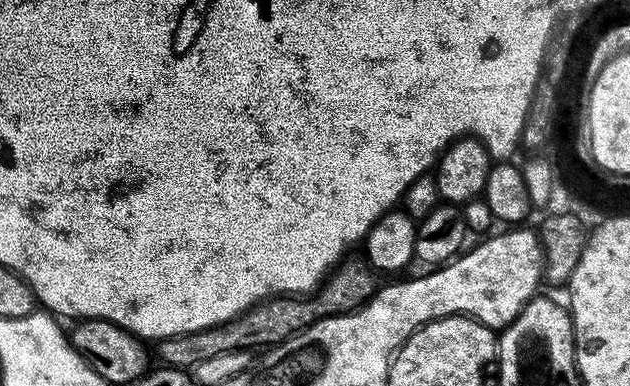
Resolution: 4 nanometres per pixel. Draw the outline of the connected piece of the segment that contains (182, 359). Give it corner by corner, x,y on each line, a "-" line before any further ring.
365,264
337,266
325,278
324,284
316,295
306,295
301,299
267,299
252,309
246,310
240,317
226,321
211,329
201,329
195,333
185,333
179,337
163,337
157,342
158,357
163,366
172,369
193,370
205,360
221,353
234,353
238,350
253,350
254,345
274,345
285,343
295,333
301,333
312,323
325,317
337,317
340,313
353,313
362,308
375,292
375,274

